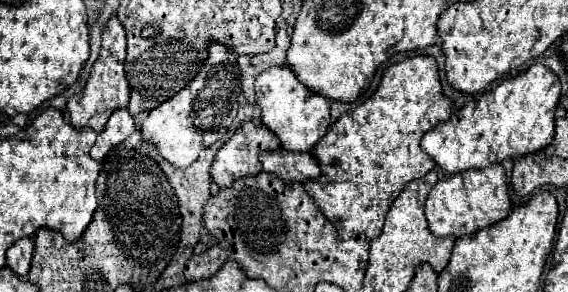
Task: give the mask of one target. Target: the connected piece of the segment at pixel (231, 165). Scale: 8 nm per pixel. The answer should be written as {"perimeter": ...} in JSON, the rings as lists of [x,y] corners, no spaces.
{"perimeter":[[[246,120],[218,150],[210,168],[212,180],[218,186],[230,186],[234,178],[258,174],[262,172],[258,158],[260,152],[276,148],[280,148],[280,142],[270,134],[270,130],[266,130],[266,126],[262,126],[260,120]]]}

